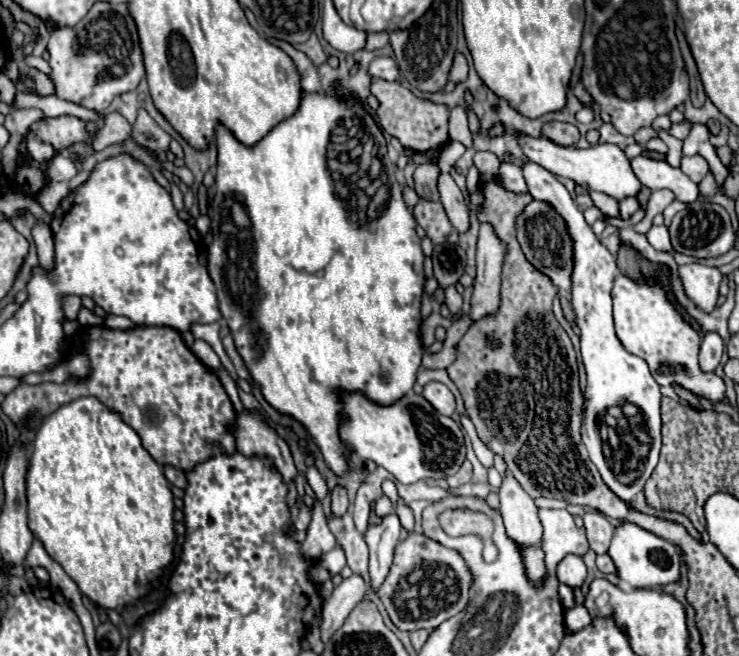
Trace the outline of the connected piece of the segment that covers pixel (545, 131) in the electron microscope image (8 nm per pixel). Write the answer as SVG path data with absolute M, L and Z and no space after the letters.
M548 121L542 125L542 137L550 139L552 143L562 145L562 147L574 147L580 139L580 131L570 123Z

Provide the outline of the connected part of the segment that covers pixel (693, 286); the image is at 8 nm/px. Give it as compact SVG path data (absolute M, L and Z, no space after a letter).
M690 263L680 267L680 277L684 281L686 293L696 301L702 311L712 311L718 301L718 287L722 273L718 267L708 267L700 263Z

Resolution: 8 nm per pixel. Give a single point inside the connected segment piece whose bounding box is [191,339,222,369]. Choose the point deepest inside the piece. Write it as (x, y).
(201, 349)

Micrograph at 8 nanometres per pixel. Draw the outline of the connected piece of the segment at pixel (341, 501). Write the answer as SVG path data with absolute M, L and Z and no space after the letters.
M336 485L332 489L332 513L340 517L346 513L346 509L348 509L348 493L342 485Z

